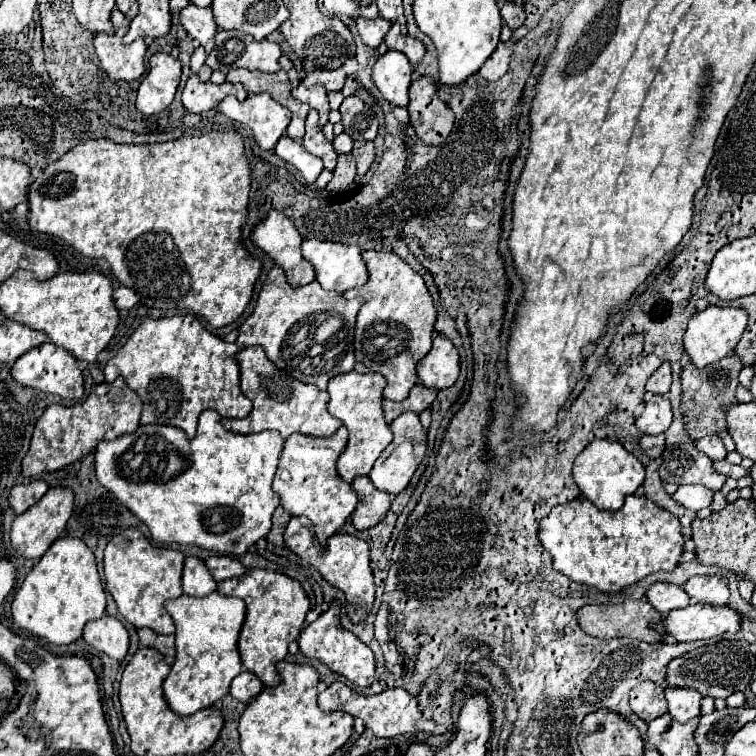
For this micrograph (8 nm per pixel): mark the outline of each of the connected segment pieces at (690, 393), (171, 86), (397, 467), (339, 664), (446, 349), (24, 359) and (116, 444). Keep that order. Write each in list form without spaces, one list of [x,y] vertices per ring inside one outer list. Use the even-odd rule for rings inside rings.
[[[728,355],[722,361],[716,361],[704,369],[694,367],[692,363],[684,365],[682,369],[682,413],[684,413],[684,427],[690,433],[692,439],[702,439],[712,433],[720,433],[726,429],[724,413],[730,403],[736,403],[736,385],[738,385],[738,373],[742,369],[742,363],[738,357]]]
[[[168,53],[150,57],[150,71],[142,79],[136,95],[136,109],[144,115],[164,111],[172,101],[180,83],[180,61]]]
[[[406,411],[400,417],[396,417],[390,423],[390,429],[394,433],[394,439],[382,451],[382,455],[376,459],[376,463],[374,463],[372,471],[368,473],[368,477],[374,483],[374,487],[378,487],[378,489],[382,489],[386,493],[398,495],[400,491],[406,489],[412,473],[416,471],[418,463],[424,459],[424,453],[426,453],[426,431],[420,425],[420,419],[418,419],[418,415],[414,411]]]
[[[332,603],[326,613],[322,613],[314,623],[304,627],[302,633],[300,633],[298,643],[300,643],[300,651],[306,657],[320,659],[330,671],[344,675],[356,687],[364,689],[374,681],[374,655],[358,637],[354,637],[350,631],[346,631],[340,625],[340,607],[338,607],[338,603]]]
[[[436,335],[428,355],[418,361],[416,373],[424,387],[432,389],[452,387],[460,373],[460,355],[452,341],[444,335]]]
[[[44,343],[42,347],[36,347],[26,355],[18,357],[10,369],[10,375],[18,385],[24,385],[42,393],[50,393],[50,395],[60,395],[62,399],[80,399],[84,395],[84,379],[76,359],[54,343]]]
[[[206,409],[200,415],[198,433],[196,433],[194,439],[188,439],[182,429],[176,429],[176,427],[170,427],[170,425],[140,425],[130,435],[120,435],[118,439],[112,439],[112,441],[98,441],[98,445],[94,449],[94,469],[96,469],[98,483],[102,483],[110,493],[116,495],[116,499],[122,505],[126,505],[142,523],[146,523],[154,541],[158,541],[158,543],[194,543],[198,547],[212,549],[212,551],[218,551],[218,553],[246,553],[246,549],[250,545],[254,545],[260,537],[264,537],[270,531],[272,513],[280,505],[278,495],[272,491],[272,479],[274,479],[276,467],[278,467],[278,457],[280,457],[282,445],[284,445],[284,439],[280,437],[278,431],[262,431],[262,433],[252,433],[252,435],[230,433],[222,427],[220,415],[212,409]]]

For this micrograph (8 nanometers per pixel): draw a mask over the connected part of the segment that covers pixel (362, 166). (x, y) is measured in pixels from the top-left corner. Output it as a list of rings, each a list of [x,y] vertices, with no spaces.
[[[354,141],[354,149],[352,155],[356,157],[356,165],[358,165],[358,175],[366,175],[366,171],[370,169],[372,161],[374,161],[374,143],[372,141]]]

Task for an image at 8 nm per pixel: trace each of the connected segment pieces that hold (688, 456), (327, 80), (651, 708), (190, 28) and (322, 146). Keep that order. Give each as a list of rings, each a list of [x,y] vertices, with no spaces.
[[[694,443],[666,445],[658,459],[658,473],[664,483],[694,483],[718,491],[726,477],[712,469],[712,459],[696,449]]]
[[[336,69],[336,71],[312,71],[302,79],[304,87],[312,87],[312,85],[322,85],[326,87],[326,91],[340,91],[344,85],[344,71]]]
[[[644,681],[636,685],[630,691],[630,707],[634,715],[638,715],[646,723],[656,719],[658,715],[664,715],[668,711],[664,699],[664,687],[652,681]]]
[[[190,3],[186,9],[180,11],[180,23],[188,31],[188,35],[194,37],[206,49],[206,53],[212,51],[214,35],[218,31],[218,25],[212,19],[212,9],[210,7],[202,9],[202,7],[196,7],[196,5]]]
[[[312,109],[306,117],[306,135],[302,139],[302,145],[308,153],[320,157],[324,161],[324,167],[332,171],[336,167],[336,151],[332,149],[332,143],[322,135],[318,127],[318,113]]]

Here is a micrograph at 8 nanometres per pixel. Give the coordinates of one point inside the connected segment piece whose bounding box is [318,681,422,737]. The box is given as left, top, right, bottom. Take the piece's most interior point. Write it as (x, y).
(395, 711)

